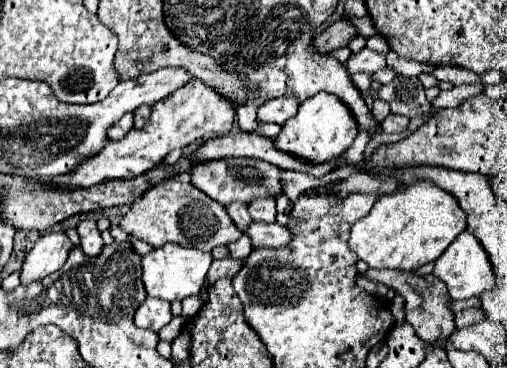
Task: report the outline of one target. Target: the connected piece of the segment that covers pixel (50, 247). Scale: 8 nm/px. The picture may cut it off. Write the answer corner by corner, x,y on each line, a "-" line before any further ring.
63,231
47,233
39,237
35,247
25,257
25,263
21,269
21,283
23,285
35,283
37,279
45,279
53,271
61,269
71,247
73,243

